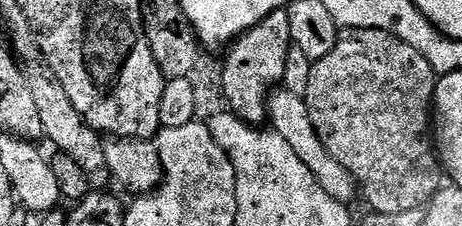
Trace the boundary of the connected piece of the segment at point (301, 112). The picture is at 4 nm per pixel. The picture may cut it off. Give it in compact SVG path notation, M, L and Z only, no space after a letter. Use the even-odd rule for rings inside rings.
M284 88L276 89L267 100L267 117L270 129L278 132L288 142L289 148L297 152L297 157L305 163L305 168L313 172L317 184L321 184L321 188L325 188L325 192L329 192L333 200L351 204L351 201L357 198L355 177L344 166L337 164L329 148L321 144L321 136L317 136L317 128L313 128L313 120L309 120L309 108L303 96L294 95Z

